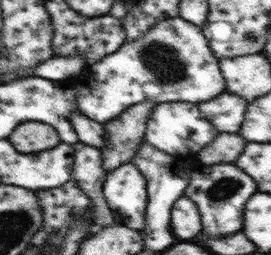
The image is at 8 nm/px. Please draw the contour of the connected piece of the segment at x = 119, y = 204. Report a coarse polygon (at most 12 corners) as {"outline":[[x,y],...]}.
{"outline":[[132,162],[102,190],[117,224],[145,232],[147,180]]}

